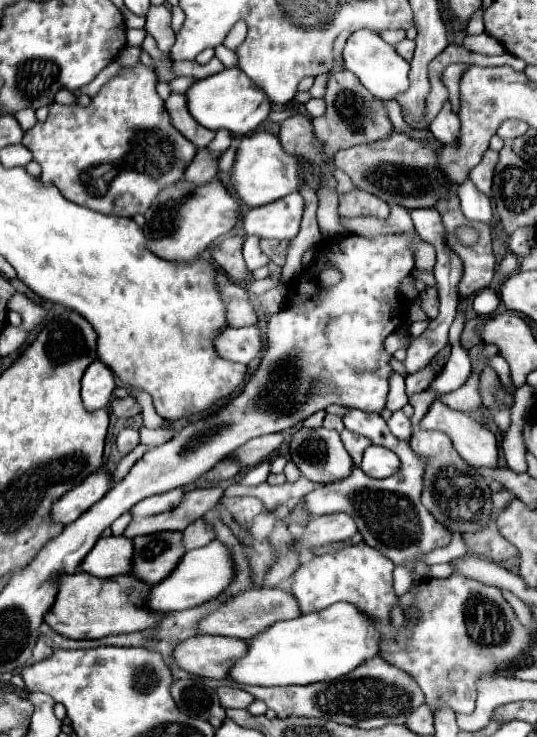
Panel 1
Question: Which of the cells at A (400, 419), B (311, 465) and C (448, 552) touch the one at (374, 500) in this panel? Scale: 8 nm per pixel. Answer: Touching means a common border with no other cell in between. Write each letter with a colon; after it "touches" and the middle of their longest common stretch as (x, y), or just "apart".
A: touches (394, 434)
B: touches (333, 481)
C: touches (435, 549)

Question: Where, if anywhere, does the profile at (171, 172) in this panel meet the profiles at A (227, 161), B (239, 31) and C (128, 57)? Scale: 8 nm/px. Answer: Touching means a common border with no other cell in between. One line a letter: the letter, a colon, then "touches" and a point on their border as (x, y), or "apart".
A: apart
B: apart
C: touches (131, 65)

